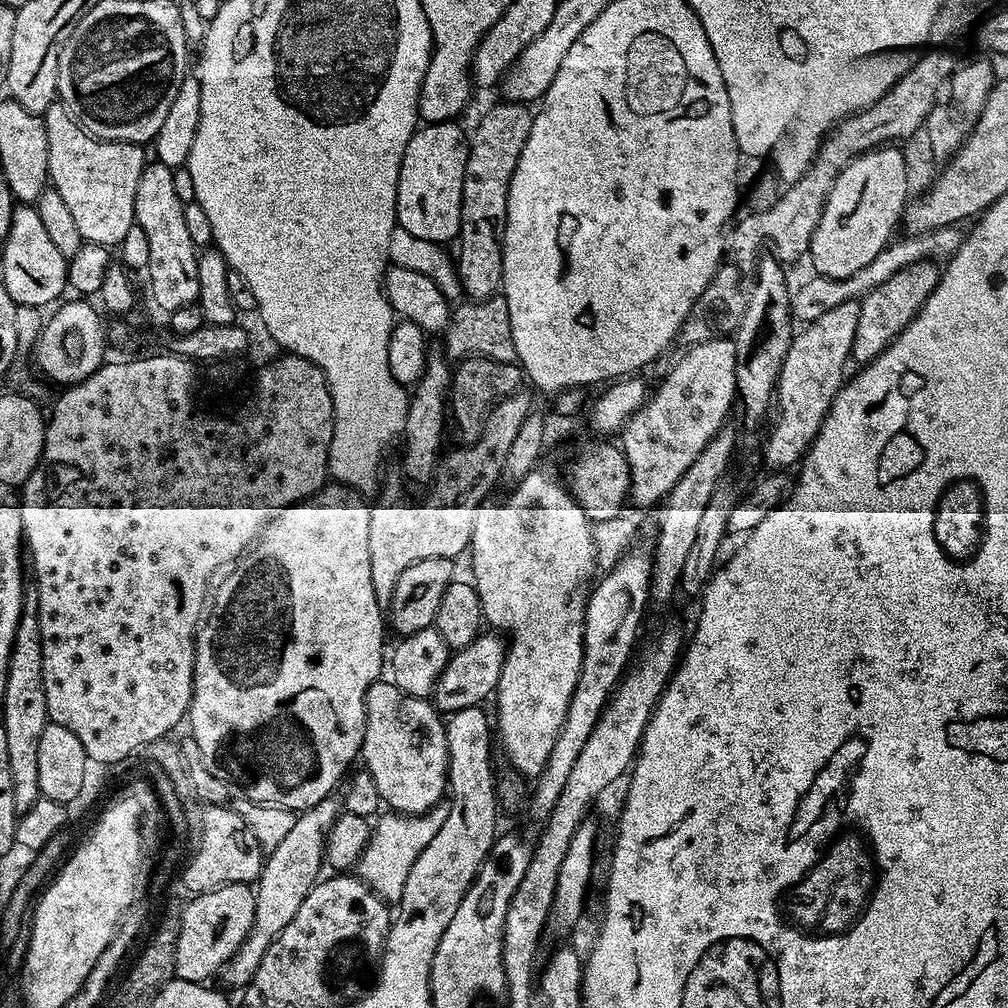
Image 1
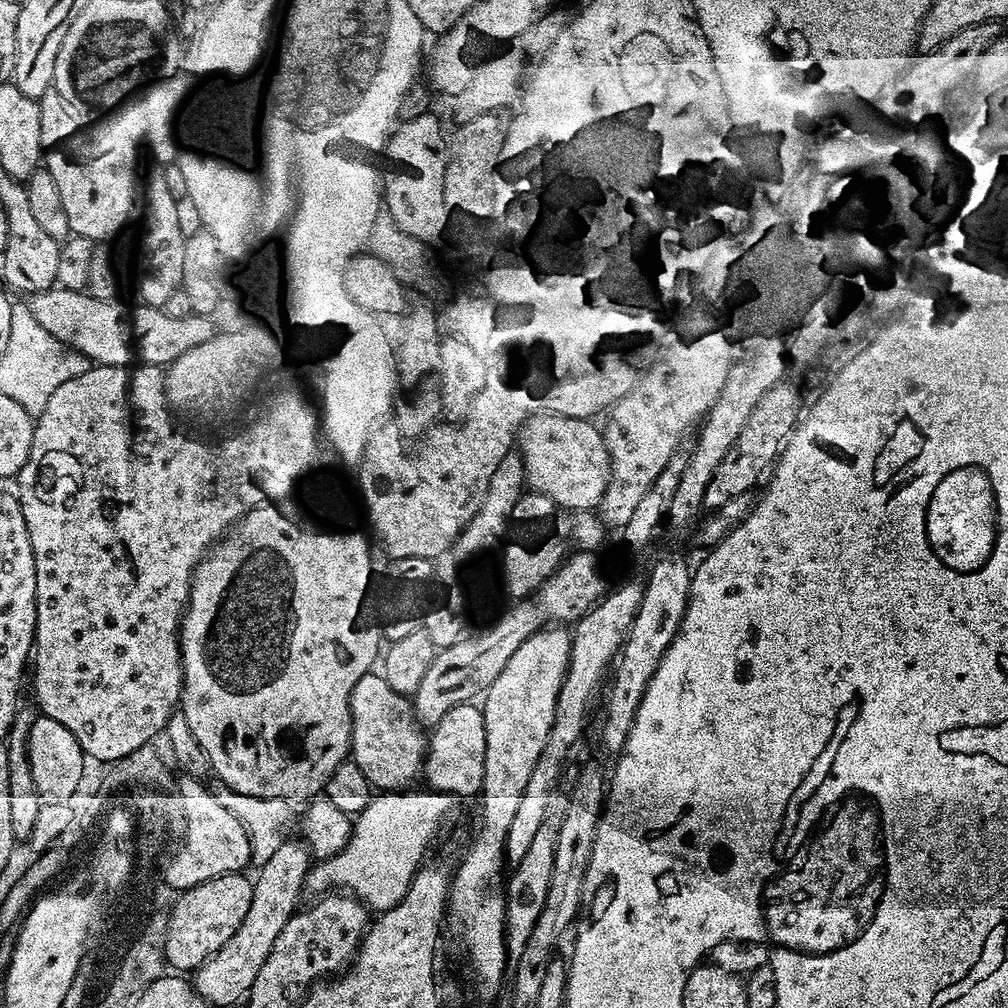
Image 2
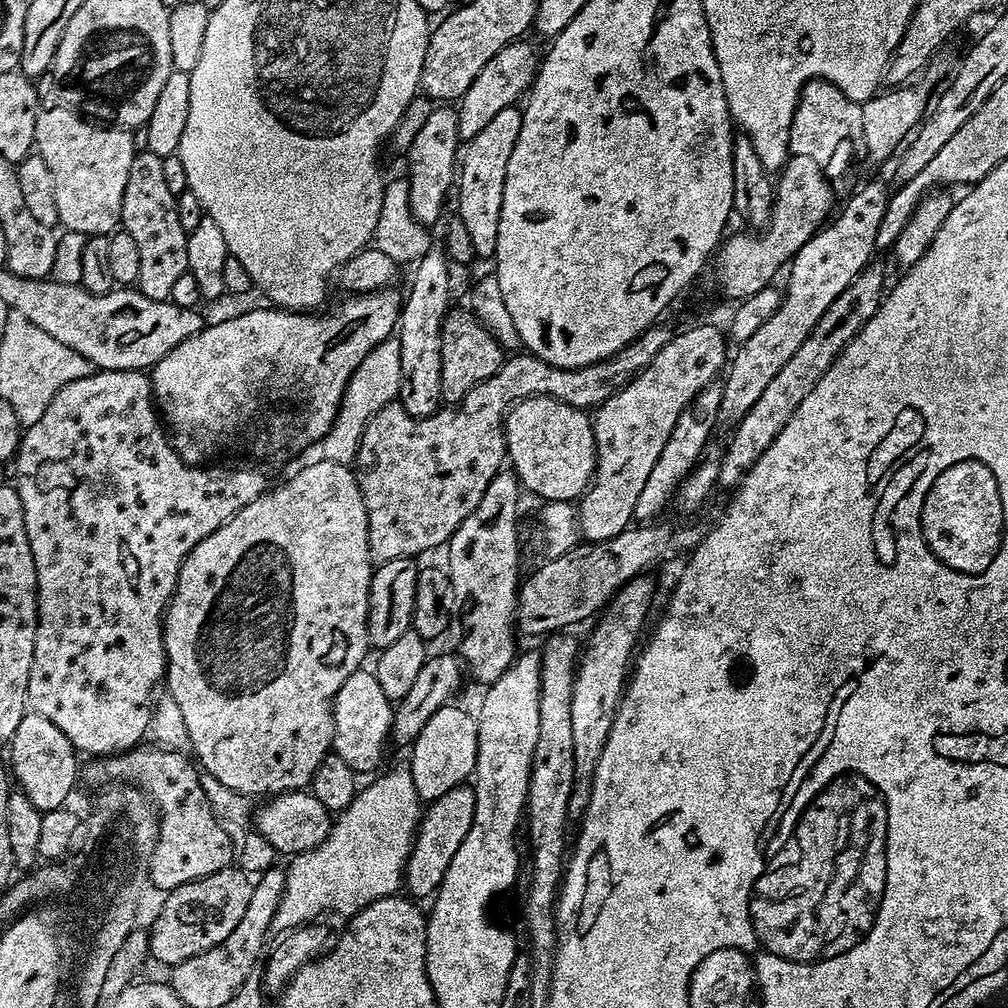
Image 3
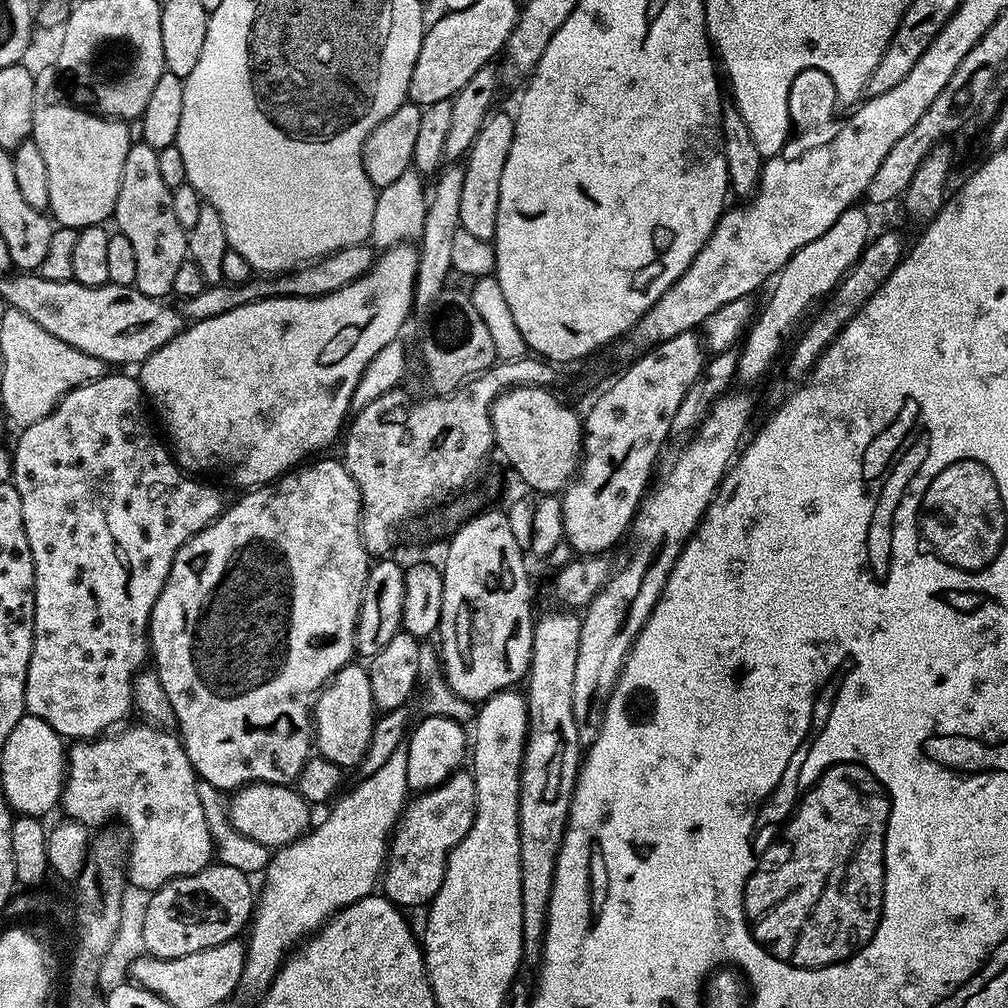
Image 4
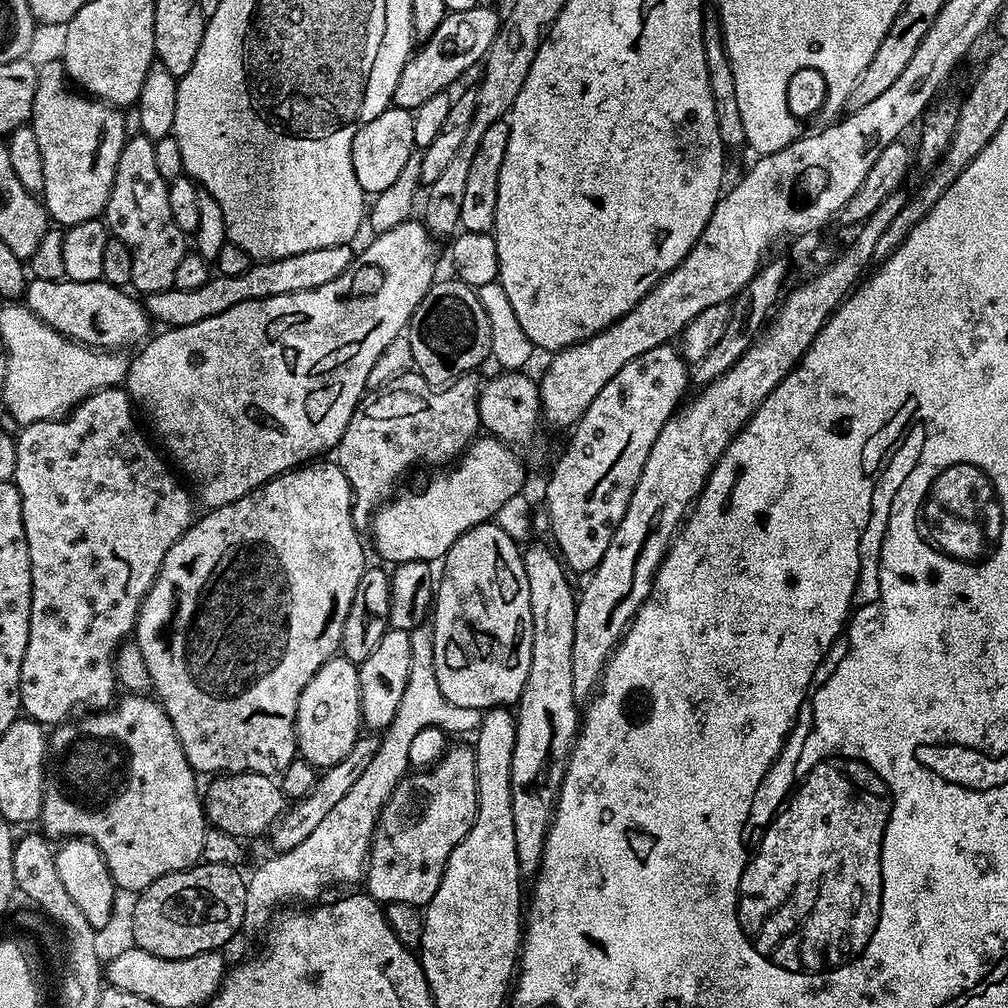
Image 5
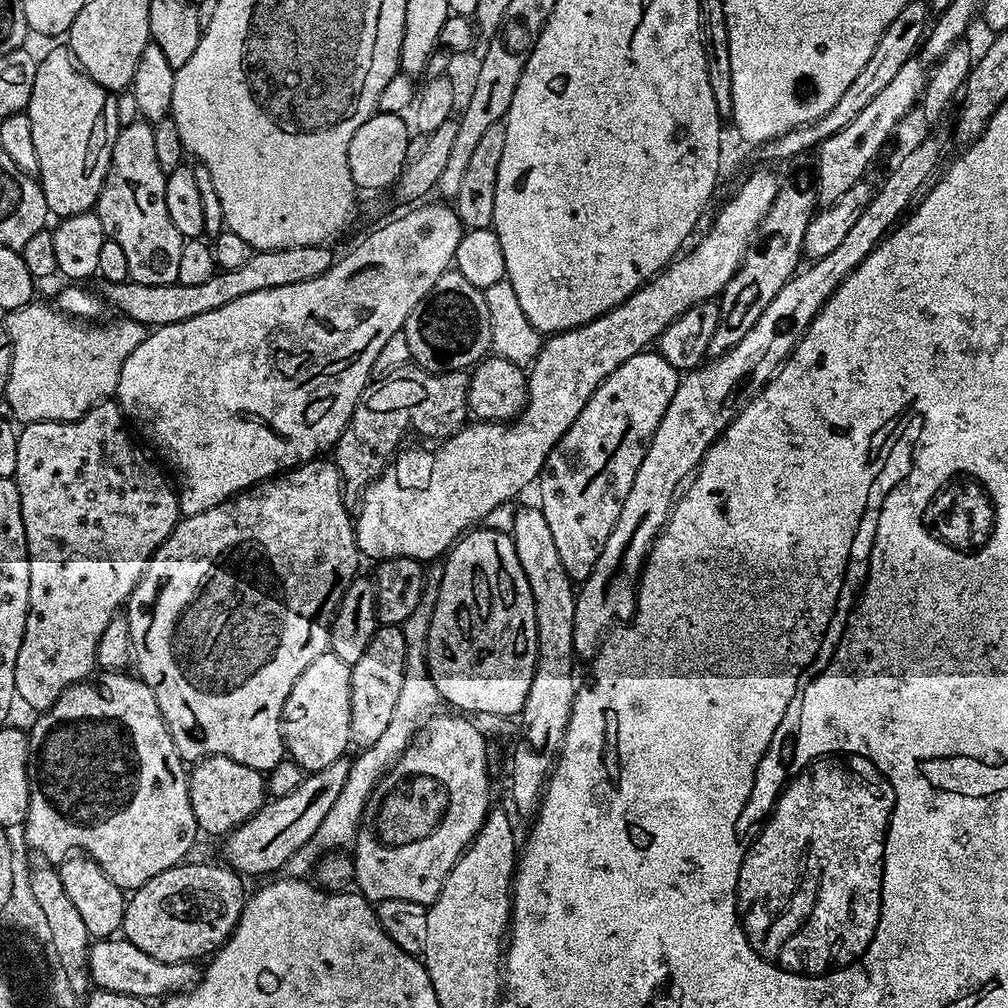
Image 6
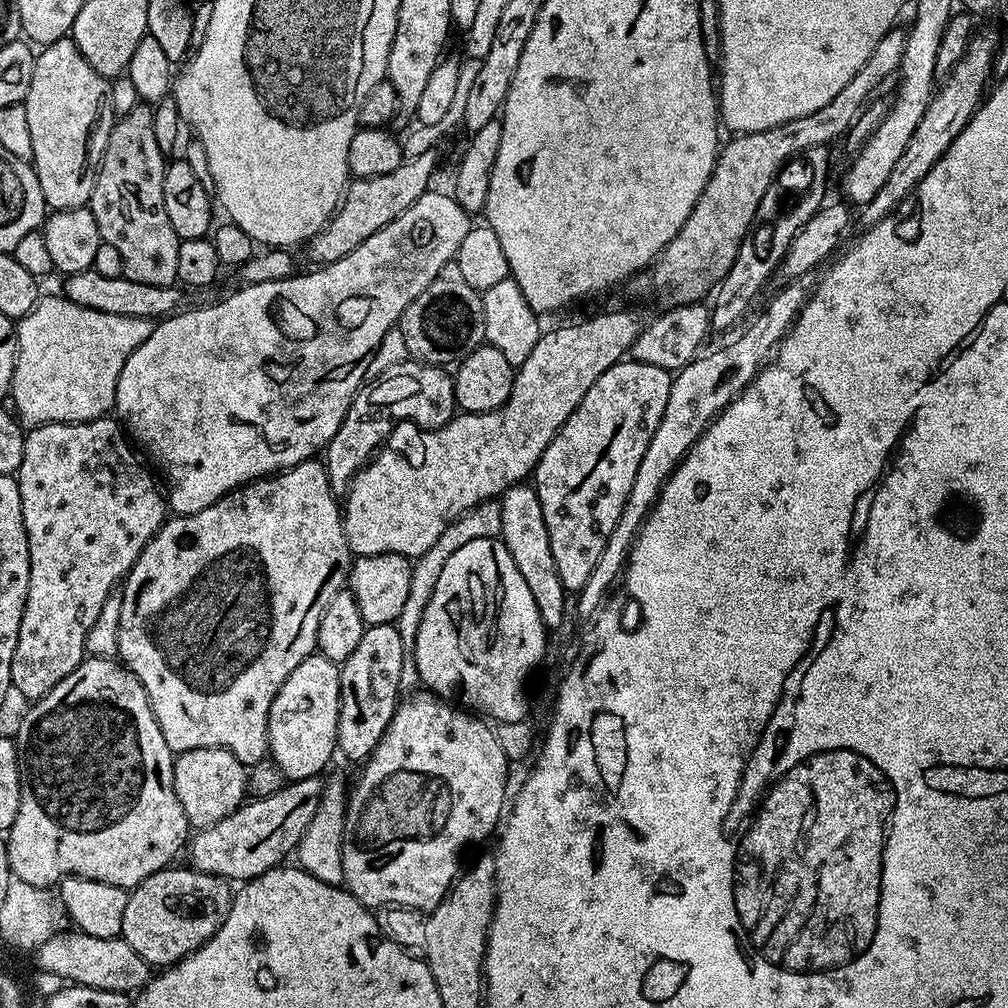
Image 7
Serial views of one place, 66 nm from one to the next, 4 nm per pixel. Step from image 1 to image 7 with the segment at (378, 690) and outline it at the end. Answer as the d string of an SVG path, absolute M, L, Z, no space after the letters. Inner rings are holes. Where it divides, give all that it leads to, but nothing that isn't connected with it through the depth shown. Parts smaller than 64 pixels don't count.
M313 654L294 666L274 698L268 715L268 750L289 781L320 776L337 751L340 670L333 660Z

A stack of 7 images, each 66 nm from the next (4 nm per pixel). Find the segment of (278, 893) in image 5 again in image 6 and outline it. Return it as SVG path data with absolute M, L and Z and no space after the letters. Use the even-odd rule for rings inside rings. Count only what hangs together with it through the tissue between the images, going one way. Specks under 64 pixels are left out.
M440 562L433 563L427 569L422 598L418 598L418 606L415 607L414 614L410 614L410 618L406 618L406 622L402 626L406 638L406 662L402 666L402 687L396 705L394 705L394 714L390 717L388 732L381 734L378 737L378 742L357 751L358 754L354 756L350 766L350 774L346 774L346 786L342 786L342 791L339 792L334 806L330 806L326 818L322 818L322 826L318 826L318 830L312 835L310 842L298 849L288 860L286 868L287 871L292 871L289 873L293 877L307 877L316 867L318 858L324 856L329 850L343 849L340 848L343 844L351 845L355 841L364 807L374 786L392 767L392 763L416 739L417 732L441 711L442 701L438 694L438 686L434 686L434 678L430 678L428 669L428 635L430 634L430 622L434 622L434 606L438 602L438 590L443 573L444 565Z

